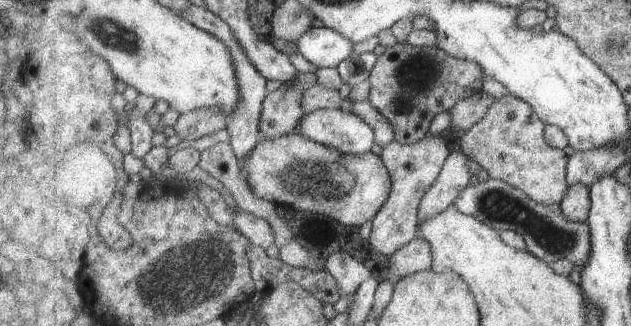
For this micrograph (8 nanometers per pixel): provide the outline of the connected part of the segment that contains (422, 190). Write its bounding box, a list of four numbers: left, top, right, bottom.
[368,134,451,258]

